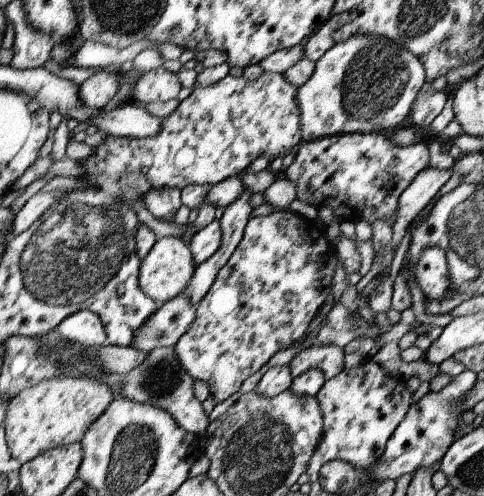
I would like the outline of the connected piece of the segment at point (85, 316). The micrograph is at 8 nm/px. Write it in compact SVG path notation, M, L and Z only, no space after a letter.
M85 309L66 318L57 328L66 341L84 348L100 348L107 341L104 324L95 313Z

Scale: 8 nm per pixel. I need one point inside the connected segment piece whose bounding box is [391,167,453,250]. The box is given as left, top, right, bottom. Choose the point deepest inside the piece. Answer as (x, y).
(428, 182)

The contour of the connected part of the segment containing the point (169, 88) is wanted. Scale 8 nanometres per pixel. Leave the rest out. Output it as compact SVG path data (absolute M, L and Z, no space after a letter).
M160 67L142 75L136 86L132 88L132 96L142 104L148 105L176 99L180 90L177 74Z

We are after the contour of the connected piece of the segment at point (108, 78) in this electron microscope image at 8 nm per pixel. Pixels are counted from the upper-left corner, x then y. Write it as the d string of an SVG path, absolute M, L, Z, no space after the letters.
M104 68L82 82L78 86L81 104L91 110L101 111L120 89L116 77L117 73L112 68Z

